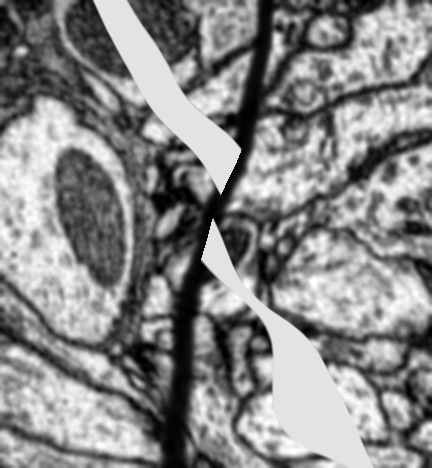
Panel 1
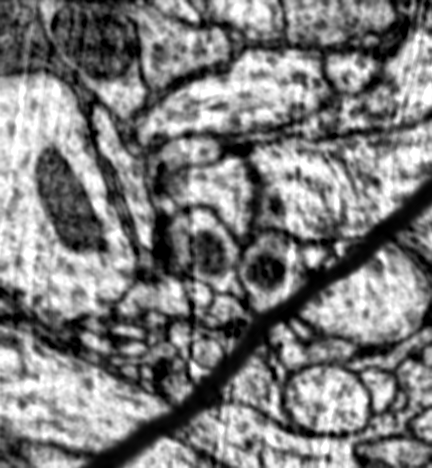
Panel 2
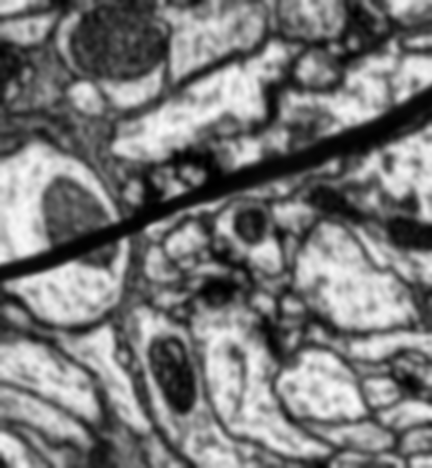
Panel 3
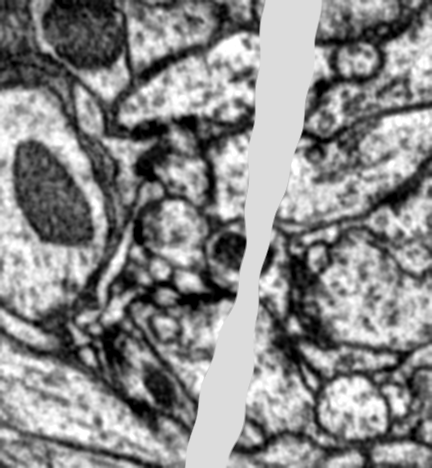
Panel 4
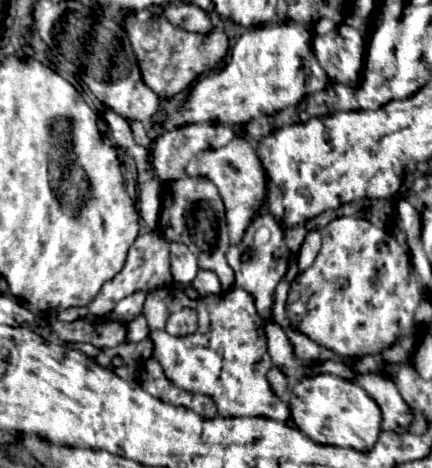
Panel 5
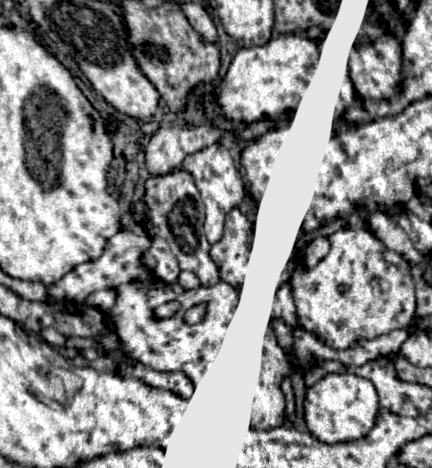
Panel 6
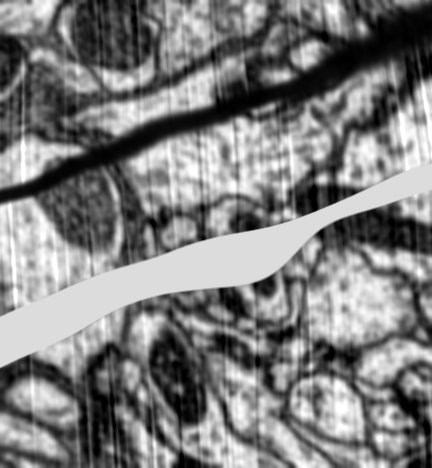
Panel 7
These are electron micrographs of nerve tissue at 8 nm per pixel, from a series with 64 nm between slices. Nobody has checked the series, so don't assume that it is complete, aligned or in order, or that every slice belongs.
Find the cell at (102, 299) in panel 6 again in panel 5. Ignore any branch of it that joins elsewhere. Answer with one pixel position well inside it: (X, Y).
(130, 307)

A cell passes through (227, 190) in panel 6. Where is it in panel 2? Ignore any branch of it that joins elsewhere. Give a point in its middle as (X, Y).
(227, 184)

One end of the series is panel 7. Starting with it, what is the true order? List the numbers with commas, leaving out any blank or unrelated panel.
7, 3, 1, 4, 2, 5, 6

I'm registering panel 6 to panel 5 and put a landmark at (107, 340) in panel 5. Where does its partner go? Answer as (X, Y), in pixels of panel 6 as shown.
(82, 330)

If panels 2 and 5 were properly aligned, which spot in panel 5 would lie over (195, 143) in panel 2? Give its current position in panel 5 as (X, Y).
(205, 132)

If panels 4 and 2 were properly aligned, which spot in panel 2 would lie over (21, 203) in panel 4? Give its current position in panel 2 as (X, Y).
(46, 220)

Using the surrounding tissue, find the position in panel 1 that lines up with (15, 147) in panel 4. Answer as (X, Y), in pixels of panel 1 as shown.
(55, 150)

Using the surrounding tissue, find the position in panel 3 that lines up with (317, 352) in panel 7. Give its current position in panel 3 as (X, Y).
(313, 321)

